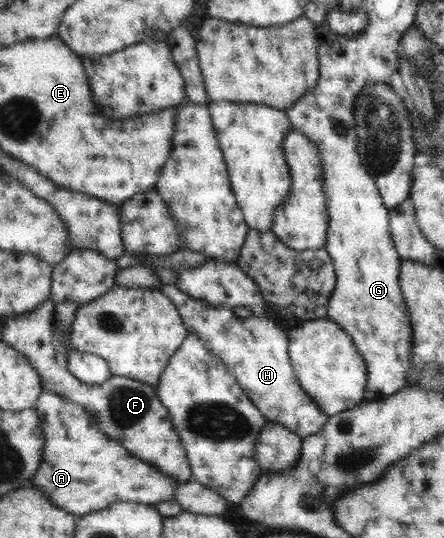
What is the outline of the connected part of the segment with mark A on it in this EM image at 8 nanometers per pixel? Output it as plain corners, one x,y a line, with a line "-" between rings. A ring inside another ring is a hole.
43,389
35,406
44,433
44,449
41,465
31,483
38,487
53,505
73,516
83,516
105,509
105,507
108,508
119,501
130,500
139,504
157,505
163,501
174,500
175,488
179,482
161,473
150,463
131,455
122,445
101,433
94,419
79,404
55,392

